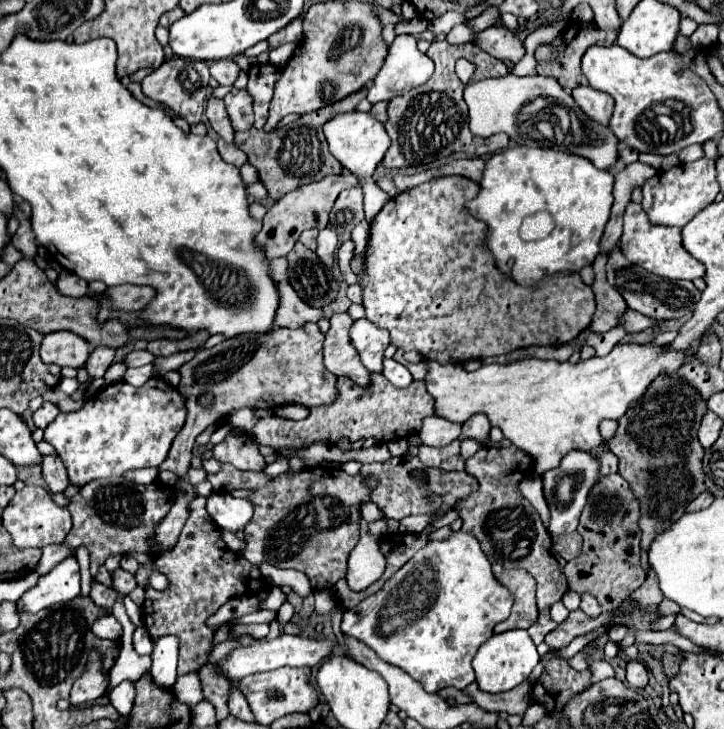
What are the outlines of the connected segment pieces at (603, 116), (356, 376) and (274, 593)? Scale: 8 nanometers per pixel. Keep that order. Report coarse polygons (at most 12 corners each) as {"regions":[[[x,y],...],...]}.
{"regions":[[[575,87],[575,103],[609,125],[613,99],[593,87]],[[335,313],[325,335],[323,363],[333,375],[367,389],[363,367],[349,337],[353,319]],[[273,586],[261,610],[278,611],[286,601],[279,586]]]}

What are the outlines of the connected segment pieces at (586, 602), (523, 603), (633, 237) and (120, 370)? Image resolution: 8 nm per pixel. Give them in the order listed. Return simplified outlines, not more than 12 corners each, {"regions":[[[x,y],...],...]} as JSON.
{"regions":[[[593,595],[581,597],[581,609],[589,617],[603,611]],[[493,563],[497,581],[515,595],[495,633],[529,629],[537,619],[535,579]],[[627,205],[619,245],[631,263],[667,279],[705,275],[681,227]],[[125,363],[113,365],[105,375],[105,383],[121,381],[127,368]]]}

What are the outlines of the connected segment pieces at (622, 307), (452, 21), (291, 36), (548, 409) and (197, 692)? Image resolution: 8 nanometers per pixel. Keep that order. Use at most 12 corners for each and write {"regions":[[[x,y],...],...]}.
{"regions":[[[608,253],[593,265],[597,311],[589,327],[605,333],[617,327],[627,303],[607,283]],[[451,11],[429,23],[429,31],[449,33],[457,23],[467,23],[461,13]],[[295,19],[283,31],[267,39],[269,49],[299,41],[301,19]],[[653,345],[557,363],[427,365],[435,415],[485,413],[535,473],[597,449],[657,375]],[[197,673],[179,677],[173,691],[191,711],[205,699]]]}

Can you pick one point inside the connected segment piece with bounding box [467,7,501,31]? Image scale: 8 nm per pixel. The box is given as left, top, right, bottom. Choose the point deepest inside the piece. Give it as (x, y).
(492, 16)

